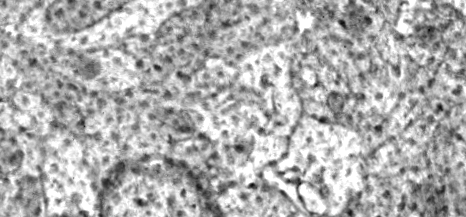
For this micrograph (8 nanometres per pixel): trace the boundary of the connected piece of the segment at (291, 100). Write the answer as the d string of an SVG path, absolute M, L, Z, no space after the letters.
M297 29L296 33L286 40L248 48L236 59L238 75L229 86L220 89L214 95L192 96L182 100L200 135L212 142L219 167L229 174L232 184L252 186L263 183L261 180L263 168L286 155L289 138L303 115L301 98L292 83L292 61L296 56L306 52L308 52L307 41Z

